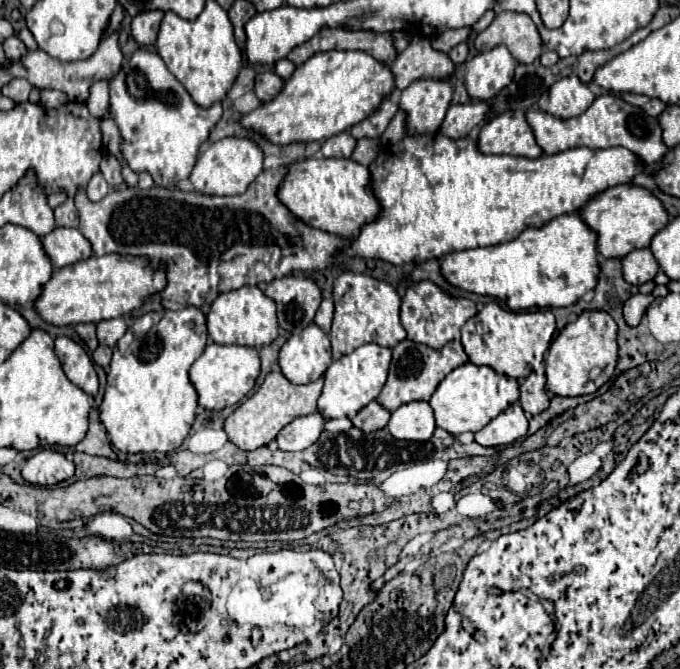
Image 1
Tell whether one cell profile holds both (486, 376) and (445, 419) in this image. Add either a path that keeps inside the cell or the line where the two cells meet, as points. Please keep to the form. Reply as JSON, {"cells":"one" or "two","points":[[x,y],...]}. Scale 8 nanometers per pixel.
{"cells":"one","points":[[474,403]]}

